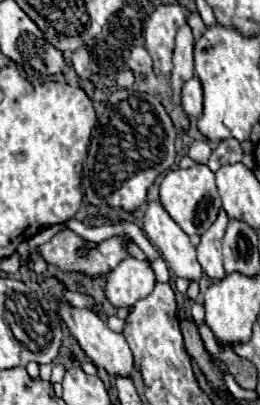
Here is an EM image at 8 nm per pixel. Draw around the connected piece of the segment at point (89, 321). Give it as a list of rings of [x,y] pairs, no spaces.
[[[58,303],[58,313],[62,315],[62,319],[66,321],[72,337],[78,341],[80,349],[92,359],[92,363],[96,367],[104,367],[106,373],[110,377],[128,377],[132,379],[132,373],[134,373],[134,357],[132,357],[132,351],[124,339],[122,333],[116,333],[112,329],[108,329],[106,323],[102,323],[102,319],[90,311],[90,309],[76,309],[76,307],[66,307],[66,305],[60,305]]]

